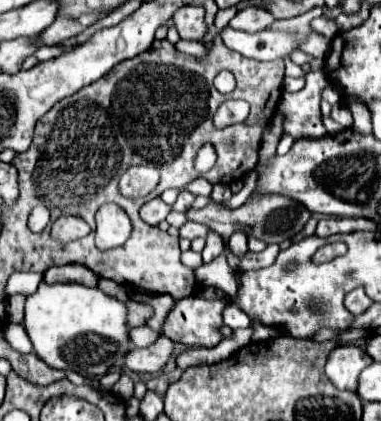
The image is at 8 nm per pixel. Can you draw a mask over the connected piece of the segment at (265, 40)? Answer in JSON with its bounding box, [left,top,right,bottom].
[220,27,304,61]

